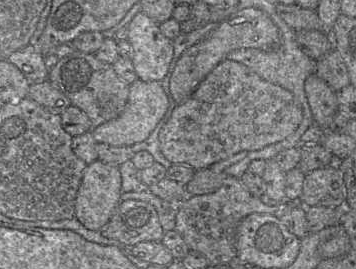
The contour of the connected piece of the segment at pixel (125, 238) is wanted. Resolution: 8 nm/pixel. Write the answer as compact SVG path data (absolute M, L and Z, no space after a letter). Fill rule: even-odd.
M140 200L120 201L100 232L129 247L139 242L159 242L165 233L156 209Z

